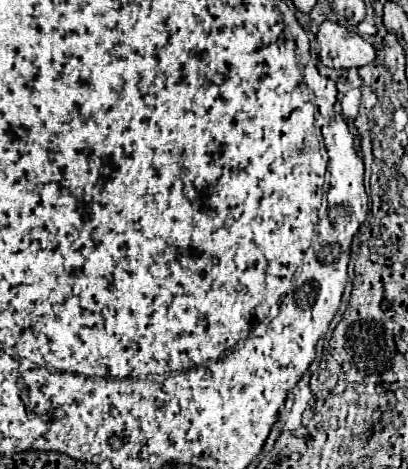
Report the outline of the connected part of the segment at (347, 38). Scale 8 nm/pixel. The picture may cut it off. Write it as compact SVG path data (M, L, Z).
M324 20L316 34L320 44L320 62L330 68L360 68L376 58L374 46L358 34L340 26L338 22Z

